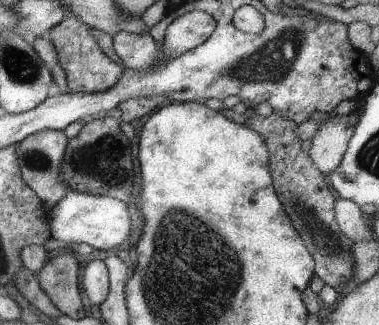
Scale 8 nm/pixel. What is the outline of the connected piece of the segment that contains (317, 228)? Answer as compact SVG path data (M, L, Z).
M250 111L243 124L265 140L274 192L281 202L284 214L292 222L313 257L314 275L324 285L333 289L342 288L342 284L352 276L353 244L338 230L336 214L332 210L334 196L322 174L318 172L319 169L313 164L312 158L307 152L302 152L300 138L294 132L296 122L282 118L276 112L264 117Z

